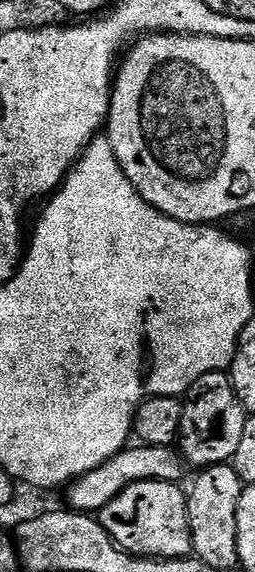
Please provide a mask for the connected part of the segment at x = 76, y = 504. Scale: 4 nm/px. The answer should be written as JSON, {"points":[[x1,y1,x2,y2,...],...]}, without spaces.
{"points":[[142,444,138,448,134,447,123,448,120,454,112,457,104,466,96,466,96,470,84,474,79,480,73,480,64,492,67,502,70,503,67,505,76,512,98,514,104,506,108,506,108,502,112,502,112,498,116,498,136,482,155,480,178,484,185,478,186,472,188,473,188,465,177,447,164,444]]}

